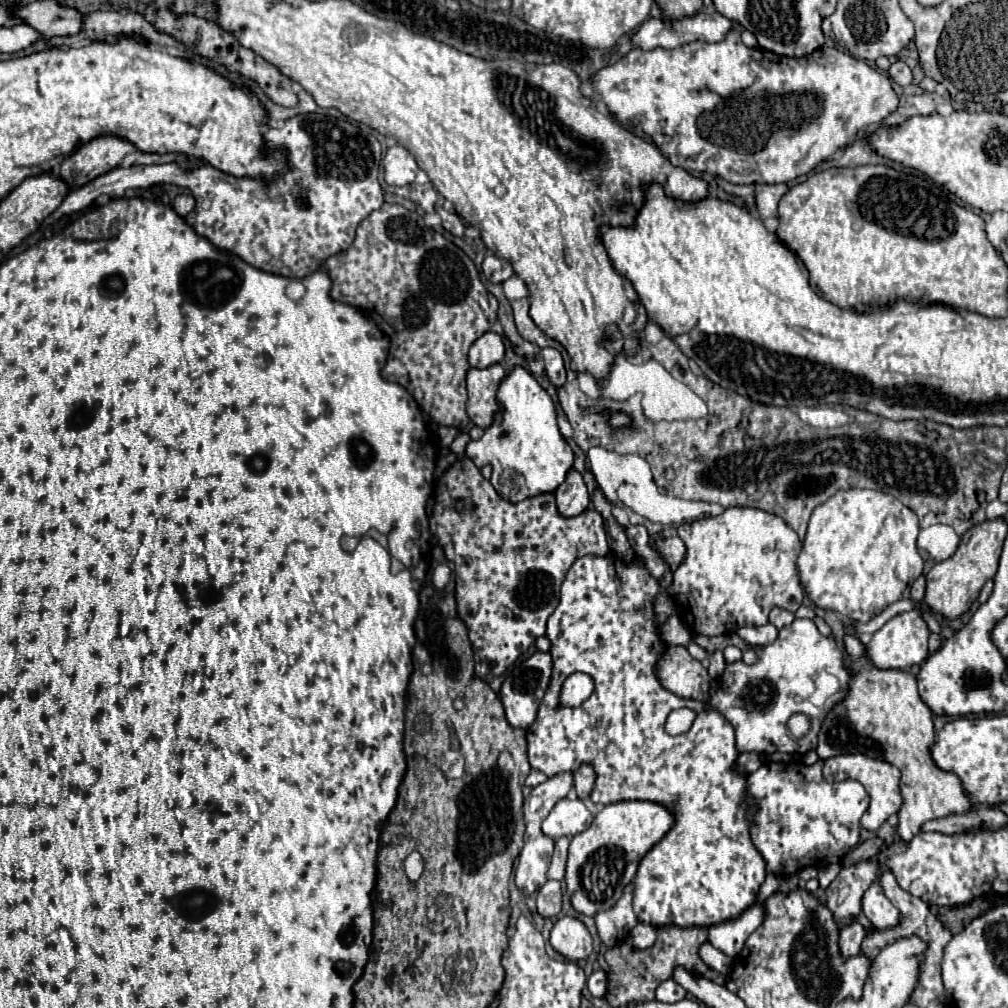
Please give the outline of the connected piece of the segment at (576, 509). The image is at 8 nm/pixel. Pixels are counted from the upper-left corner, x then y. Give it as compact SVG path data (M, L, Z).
M575 468L567 472L565 482L555 490L555 498L557 498L557 510L567 518L579 516L583 510L587 510L589 492L581 474Z

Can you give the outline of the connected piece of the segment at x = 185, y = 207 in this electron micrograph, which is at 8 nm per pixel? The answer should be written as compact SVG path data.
M179 194L175 200L173 200L173 210L177 212L177 216L185 218L191 210L195 208L195 198L191 194Z

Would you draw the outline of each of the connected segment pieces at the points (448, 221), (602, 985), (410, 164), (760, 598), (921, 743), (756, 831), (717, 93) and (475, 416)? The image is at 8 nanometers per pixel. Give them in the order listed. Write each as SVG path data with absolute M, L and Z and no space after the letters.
M435 204L435 212L441 216L443 228L445 228L447 232L451 232L453 236L463 236L465 224L463 224L463 220L461 220L455 212L451 212L447 206L441 206L441 204Z
M595 970L587 980L587 988L593 997L602 998L607 992L607 973Z
M399 144L387 150L383 158L383 170L385 182L391 186L407 186L415 180L415 174L419 172L415 158L409 154L409 150L405 150Z
M727 508L717 516L687 522L677 528L677 536L685 542L685 560L675 570L669 594L675 602L683 624L705 636L731 634L741 626L767 624L771 608L779 606L795 612L803 602L803 588L799 584L795 560L801 552L801 542L791 526L781 516L763 512L759 508Z
M847 632L843 636L847 670L851 672L847 696L827 712L819 730L819 758L827 760L839 754L865 754L871 758L885 760L901 770L901 794L903 806L899 810L897 834L901 840L911 840L921 824L937 816L963 814L971 808L969 798L963 792L961 780L943 772L931 760L931 744L935 742L935 728L931 720L931 710L921 700L915 676L907 670L897 668L877 668L867 656L865 644Z
M817 760L813 766L805 766L805 764L781 764L781 762L765 762L761 764L759 770L747 774L747 804L749 804L749 810L753 810L751 814L751 838L753 838L753 844L755 848L763 854L765 862L767 862L767 870L773 872L775 876L793 876L797 874L799 870L807 868L807 866L817 866L817 868L823 868L827 864L839 864L843 860L843 856L855 848L859 844L859 820L863 816L863 812L867 810L867 804L869 804L869 796L865 792L865 788L859 784L859 782L835 782L835 784L829 784L825 782L823 774L821 774L821 768L823 768L823 760Z
M739 30L729 32L723 42L715 42L715 44L711 44L711 42L691 42L691 44L685 44L685 46L675 48L675 50L655 48L651 52L645 52L641 48L633 48L627 56L623 56L615 64L609 64L609 66L597 70L591 76L591 88L595 92L593 98L597 102L603 102L607 106L607 110L621 124L629 124L629 126L635 126L635 128L639 128L639 124L641 124L641 130L651 136L655 146L663 152L663 156L667 156L667 160L671 164L675 164L683 170L707 172L707 174L719 176L719 178L723 178L731 184L777 184L777 182L789 182L789 180L793 180L801 174L807 174L809 170L813 170L817 166L817 162L831 156L837 148L849 146L861 134L865 134L867 130L873 130L875 126L879 126L883 122L883 118L897 108L897 100L899 100L897 94L891 88L889 78L885 74L877 72L865 60L853 58L847 52L841 52L837 48L819 48L813 54L803 56L803 58L785 58L785 56L777 56L773 52L767 52L763 48L747 48L741 42Z
M491 364L487 368L469 368L467 370L467 414L471 422L481 428L491 426L493 414L497 412L497 388L505 378L505 368L501 364Z

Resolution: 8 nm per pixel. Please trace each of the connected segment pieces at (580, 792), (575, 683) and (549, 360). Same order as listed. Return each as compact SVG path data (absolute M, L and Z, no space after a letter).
M581 764L581 768L575 772L575 790L579 798L587 798L591 794L591 788L595 786L595 770L591 764Z
M573 672L561 686L561 696L559 696L559 708L565 706L581 706L593 692L595 684L589 674L583 672Z
M543 348L541 350L543 358L545 358L545 372L549 376L549 382L559 388L565 384L565 366L563 366L563 358L561 352L555 348Z

